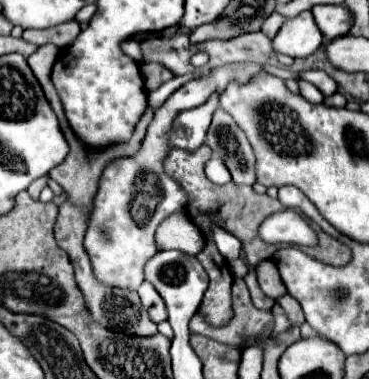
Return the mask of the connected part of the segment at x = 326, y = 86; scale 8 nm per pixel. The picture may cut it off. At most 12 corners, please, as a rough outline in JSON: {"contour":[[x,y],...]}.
{"contour":[[303,71],[299,77],[313,83],[325,97],[339,89],[325,71]]}

